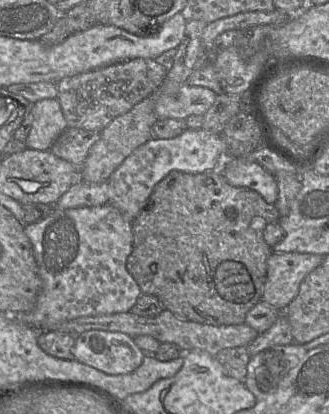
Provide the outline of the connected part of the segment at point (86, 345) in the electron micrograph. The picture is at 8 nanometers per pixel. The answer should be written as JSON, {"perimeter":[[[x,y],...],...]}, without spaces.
{"perimeter":[[[94,329],[75,336],[73,355],[108,375],[120,375],[136,370],[146,353],[125,333]]]}

